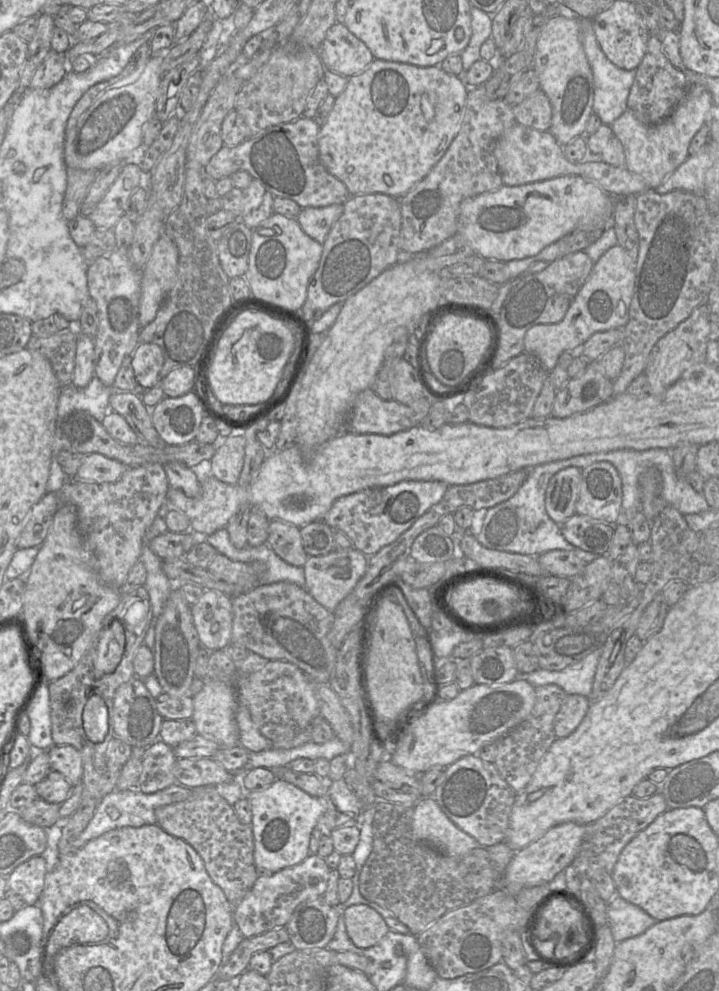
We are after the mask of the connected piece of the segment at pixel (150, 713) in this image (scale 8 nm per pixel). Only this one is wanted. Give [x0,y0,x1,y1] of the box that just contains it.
[108,676,164,748]

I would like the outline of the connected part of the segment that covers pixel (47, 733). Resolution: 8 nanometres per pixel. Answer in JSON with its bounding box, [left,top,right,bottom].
[25,682,53,751]

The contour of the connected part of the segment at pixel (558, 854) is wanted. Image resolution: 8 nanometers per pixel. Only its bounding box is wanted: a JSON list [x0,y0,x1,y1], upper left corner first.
[502,822,586,895]

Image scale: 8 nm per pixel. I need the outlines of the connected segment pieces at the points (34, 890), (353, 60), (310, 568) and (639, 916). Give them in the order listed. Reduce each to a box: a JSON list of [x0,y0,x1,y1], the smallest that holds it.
[[6,856,49,905],[319,23,374,78],[303,548,368,611],[607,893,657,942]]

